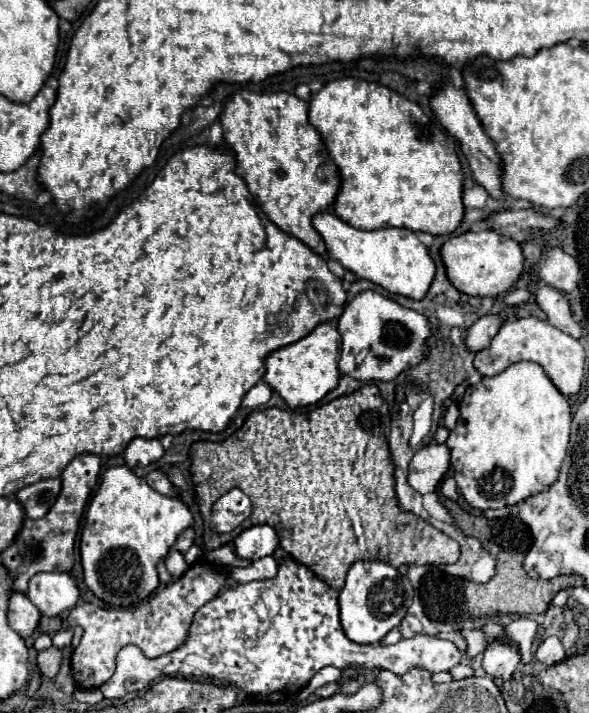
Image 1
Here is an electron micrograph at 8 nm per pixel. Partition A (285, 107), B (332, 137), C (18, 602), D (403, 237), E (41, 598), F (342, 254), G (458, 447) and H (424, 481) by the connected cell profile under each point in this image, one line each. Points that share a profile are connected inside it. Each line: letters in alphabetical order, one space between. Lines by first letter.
A
B
C
D F
E
G
H

